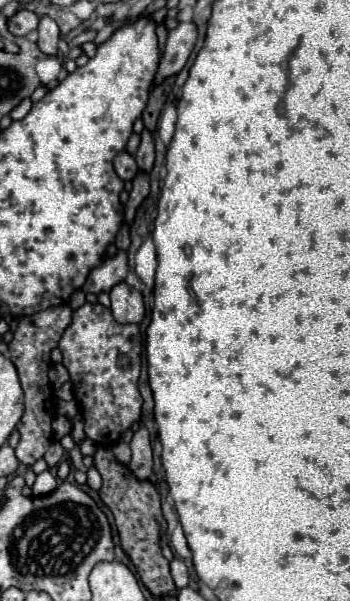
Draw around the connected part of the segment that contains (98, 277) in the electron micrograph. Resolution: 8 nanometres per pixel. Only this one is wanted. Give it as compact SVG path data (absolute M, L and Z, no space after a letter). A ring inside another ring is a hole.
M118 251L114 257L108 257L98 267L94 267L82 285L84 293L98 295L100 291L110 291L116 283L122 283L128 273L126 251Z

